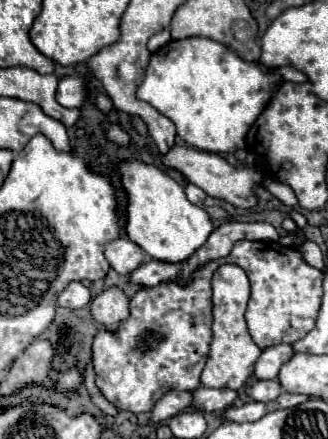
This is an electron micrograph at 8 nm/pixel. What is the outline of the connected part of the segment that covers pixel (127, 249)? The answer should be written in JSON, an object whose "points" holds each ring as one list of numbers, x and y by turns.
{"points":[[119,237,105,245,105,257,119,275,129,275,143,263,145,255,137,243,127,237]]}

